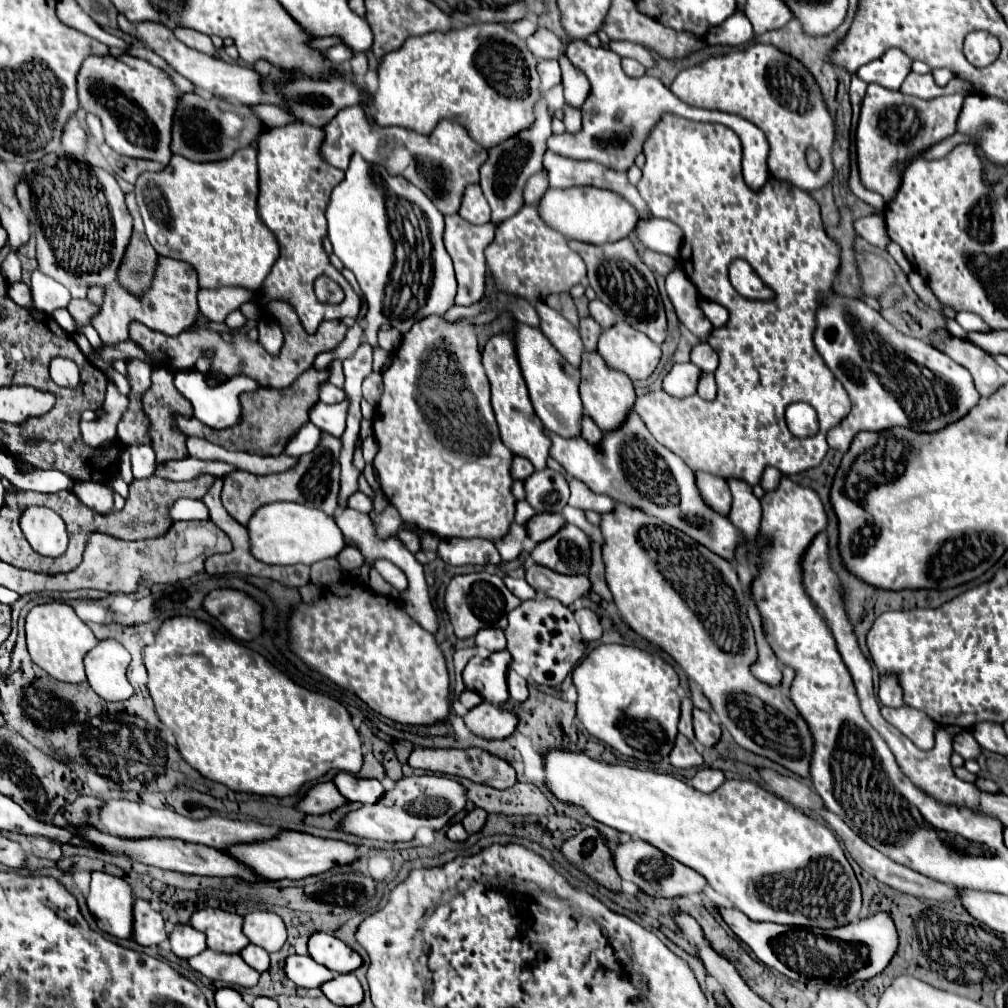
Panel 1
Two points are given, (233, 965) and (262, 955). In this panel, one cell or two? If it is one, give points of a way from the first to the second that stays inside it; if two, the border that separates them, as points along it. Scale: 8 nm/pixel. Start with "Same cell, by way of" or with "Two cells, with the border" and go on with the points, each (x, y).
Two cells, with the border (240, 953), (240, 956), (242, 956), (246, 964), (249, 964), (250, 966), (252, 966), (254, 970), (258, 970), (258, 972), (261, 973)

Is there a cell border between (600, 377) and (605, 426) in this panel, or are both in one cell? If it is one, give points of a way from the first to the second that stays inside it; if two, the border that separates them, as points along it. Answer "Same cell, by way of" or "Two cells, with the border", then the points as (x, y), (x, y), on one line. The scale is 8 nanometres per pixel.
Same cell, by way of (607, 402)

